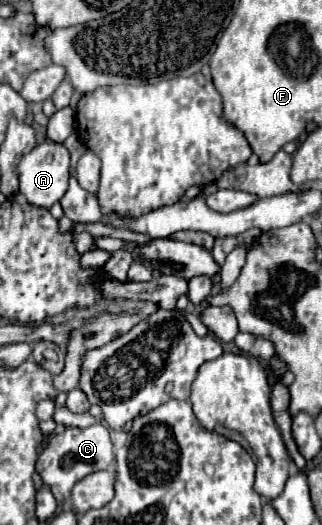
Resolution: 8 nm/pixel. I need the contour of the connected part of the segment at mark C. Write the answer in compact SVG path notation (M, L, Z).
M96 423L86 429L70 427L62 435L54 435L48 443L48 447L42 451L42 455L36 461L36 471L40 473L42 481L50 485L54 497L58 503L64 503L70 497L72 487L84 479L90 473L104 471L112 465L114 461L114 451L112 451L112 441L108 435L108 429L102 423Z

